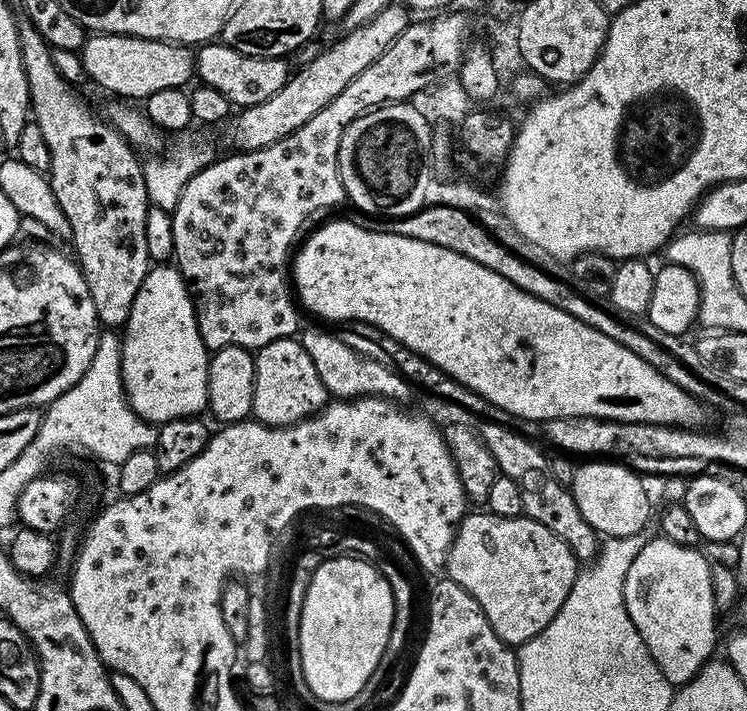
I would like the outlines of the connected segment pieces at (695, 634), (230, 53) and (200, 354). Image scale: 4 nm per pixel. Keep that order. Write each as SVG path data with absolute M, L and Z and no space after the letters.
M663 538L649 539L626 574L624 597L630 622L642 634L646 650L671 684L690 682L700 667L713 659L716 595L712 589L712 564L700 548L678 546L678 542Z
M223 42L201 44L194 52L194 72L199 83L214 86L214 90L226 94L228 101L240 108L249 108L258 102L266 102L266 98L274 98L274 94L286 86L290 75L288 63L287 59L278 56L247 56Z
M152 266L149 267L146 278L138 290L138 298L134 298L134 306L130 306L130 318L125 322L122 329L122 382L124 392L128 395L128 401L133 410L148 424L157 426L170 422L174 418L183 416L200 416L208 407L208 358L209 350L202 342L202 334L198 330L196 321L196 311L192 305L192 296L188 293L188 286L180 276L179 270L175 266Z

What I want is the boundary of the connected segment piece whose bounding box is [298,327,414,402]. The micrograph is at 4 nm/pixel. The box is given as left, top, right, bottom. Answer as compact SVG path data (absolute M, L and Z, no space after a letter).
M306 328L299 333L298 339L306 354L310 354L310 362L314 362L318 369L318 378L322 378L322 386L326 386L329 397L355 400L361 396L383 396L385 400L404 402L414 392L413 385L403 376L394 370L386 370L383 359L371 360L368 356L359 356L346 341L320 328Z

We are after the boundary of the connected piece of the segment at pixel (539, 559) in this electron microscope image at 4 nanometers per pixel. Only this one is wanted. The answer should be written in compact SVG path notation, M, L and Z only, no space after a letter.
M481 510L469 511L456 527L456 536L448 551L447 579L466 590L482 606L494 634L510 646L530 642L534 634L542 634L554 614L562 610L566 594L576 581L576 555L542 522L534 522L521 514L502 518Z

